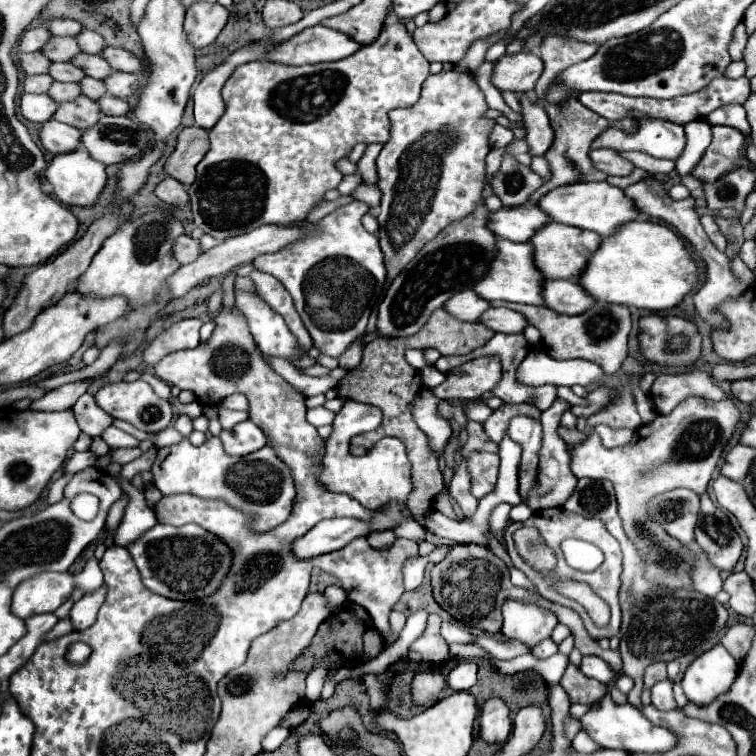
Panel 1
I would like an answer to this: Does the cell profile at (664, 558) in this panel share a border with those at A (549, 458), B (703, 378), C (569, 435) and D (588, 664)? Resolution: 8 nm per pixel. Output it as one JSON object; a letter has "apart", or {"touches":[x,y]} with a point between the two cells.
{"A":{"touches":[569,464]},"B":{"touches":[690,396]},"C":{"touches":[577,441]},"D":"apart"}

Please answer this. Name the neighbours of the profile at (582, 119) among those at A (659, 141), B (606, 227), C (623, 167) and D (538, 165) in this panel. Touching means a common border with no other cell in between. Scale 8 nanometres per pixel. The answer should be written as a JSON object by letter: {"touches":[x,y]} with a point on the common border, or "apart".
{"A":{"touches":[615,127]},"B":{"touches":[567,183]},"C":{"touches":[595,166]},"D":{"touches":[550,168]}}

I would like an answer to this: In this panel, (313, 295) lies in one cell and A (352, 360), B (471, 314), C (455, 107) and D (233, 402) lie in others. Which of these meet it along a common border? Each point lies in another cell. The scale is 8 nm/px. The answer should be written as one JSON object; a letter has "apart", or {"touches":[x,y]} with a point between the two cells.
{"A":{"touches":[350,344]},"B":"apart","C":{"touches":[383,264]},"D":"apart"}

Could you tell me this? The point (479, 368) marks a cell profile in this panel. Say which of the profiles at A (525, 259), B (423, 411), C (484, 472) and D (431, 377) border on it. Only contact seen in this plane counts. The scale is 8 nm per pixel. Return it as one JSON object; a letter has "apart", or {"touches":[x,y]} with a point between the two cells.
{"A":"apart","B":{"touches":[433,395]},"C":"apart","D":{"touches":[439,383]}}

